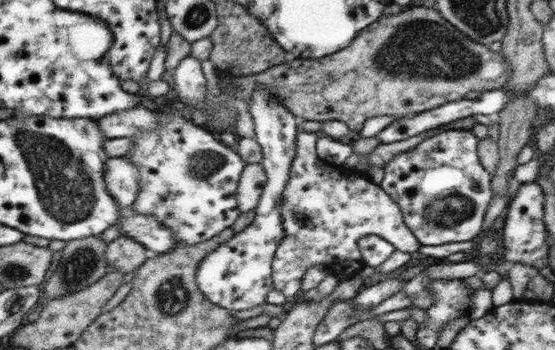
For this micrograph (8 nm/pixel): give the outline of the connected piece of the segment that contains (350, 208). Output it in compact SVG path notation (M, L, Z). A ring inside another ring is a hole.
M297 131L297 156L291 163L289 180L282 192L280 213L284 235L272 260L272 280L274 290L285 297L297 294L307 269L315 265L333 270L339 282L350 275L357 275L365 266L358 247L362 236L380 236L401 252L414 253L420 250L421 244L407 228L399 205L361 170L348 170L346 166L334 166L321 160L316 154L317 140L314 132Z

